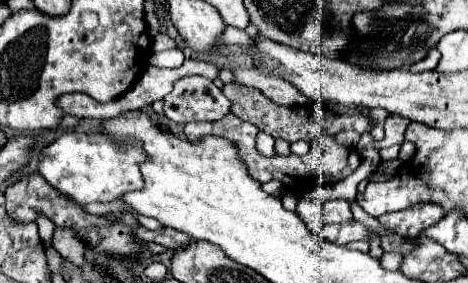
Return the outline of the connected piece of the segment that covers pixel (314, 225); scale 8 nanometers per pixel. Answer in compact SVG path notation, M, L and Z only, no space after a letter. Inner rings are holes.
M299 200L297 214L301 216L301 220L307 224L307 228L313 234L321 234L321 230L323 230L321 212L323 212L323 204L321 202L317 202L317 200Z

